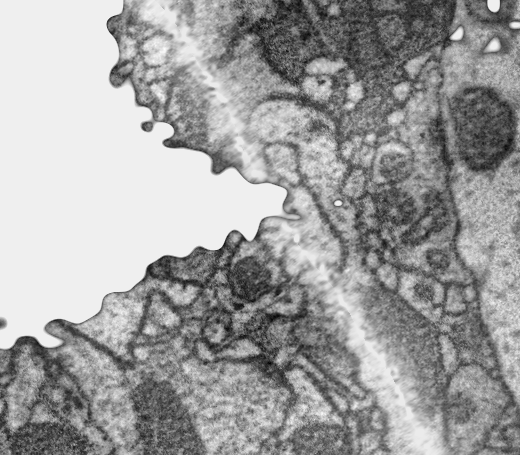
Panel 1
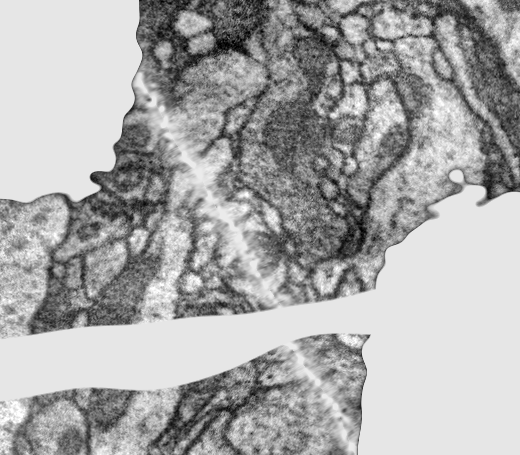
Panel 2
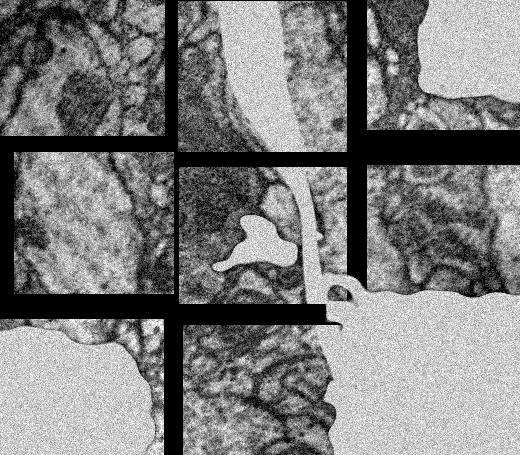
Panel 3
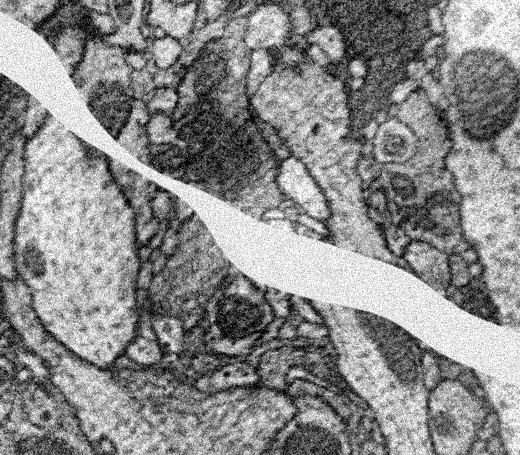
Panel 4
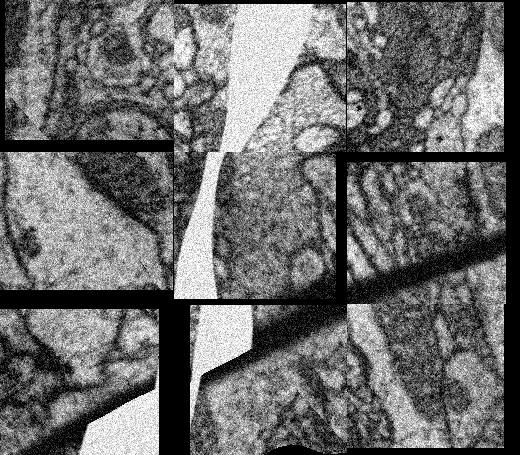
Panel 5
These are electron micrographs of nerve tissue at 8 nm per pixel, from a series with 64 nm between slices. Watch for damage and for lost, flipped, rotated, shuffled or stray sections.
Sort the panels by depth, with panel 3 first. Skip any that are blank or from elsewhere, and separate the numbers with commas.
3, 4, 2, 1, 5

